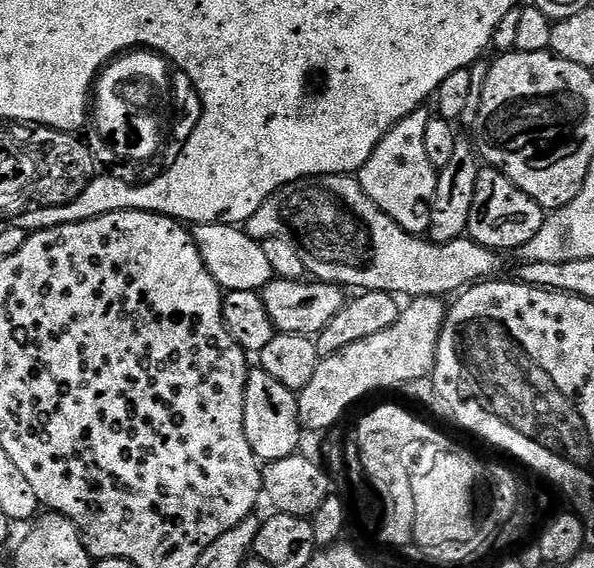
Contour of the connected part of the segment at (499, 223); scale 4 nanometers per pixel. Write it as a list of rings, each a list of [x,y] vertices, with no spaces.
[[[482,168],[475,180],[475,196],[471,203],[467,234],[474,242],[489,250],[515,252],[539,236],[539,228],[543,228],[546,217],[547,211],[538,202],[531,200],[531,196],[527,196],[527,192],[516,186],[503,171]]]

